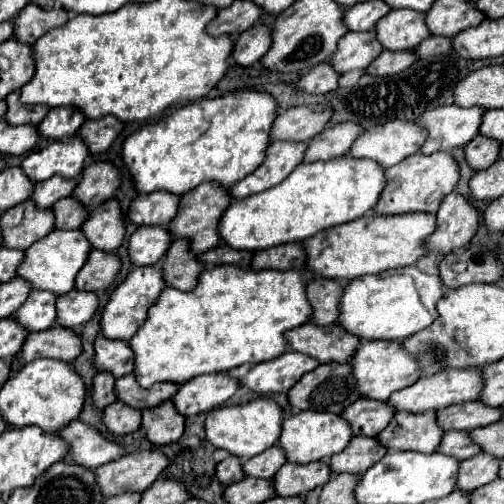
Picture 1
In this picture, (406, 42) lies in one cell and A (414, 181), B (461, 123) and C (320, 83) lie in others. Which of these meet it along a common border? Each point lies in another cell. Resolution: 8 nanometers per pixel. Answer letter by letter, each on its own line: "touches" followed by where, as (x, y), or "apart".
A: apart
B: apart
C: apart

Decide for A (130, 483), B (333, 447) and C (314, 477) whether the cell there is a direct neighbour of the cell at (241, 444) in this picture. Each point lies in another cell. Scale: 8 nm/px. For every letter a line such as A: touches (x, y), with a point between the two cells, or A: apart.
A: apart
B: touches (280, 431)
C: apart

